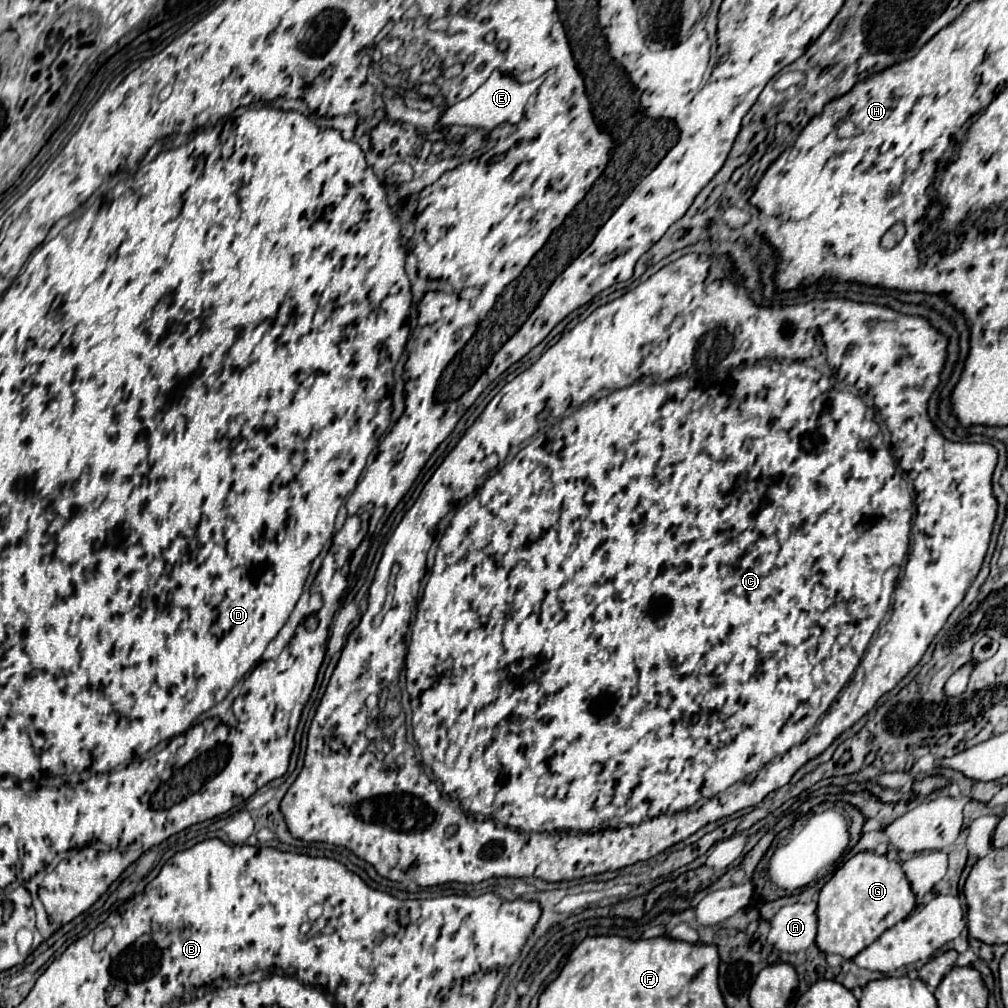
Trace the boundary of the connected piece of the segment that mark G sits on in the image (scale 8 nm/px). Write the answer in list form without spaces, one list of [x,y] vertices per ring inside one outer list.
[[[856,853],[850,857],[834,875],[832,879],[822,887],[818,897],[818,935],[816,935],[816,947],[822,953],[836,953],[844,959],[856,957],[862,949],[866,949],[870,943],[874,943],[886,929],[908,917],[908,913],[916,907],[914,893],[910,889],[910,883],[900,867],[900,863],[890,861],[886,855],[876,853]]]

